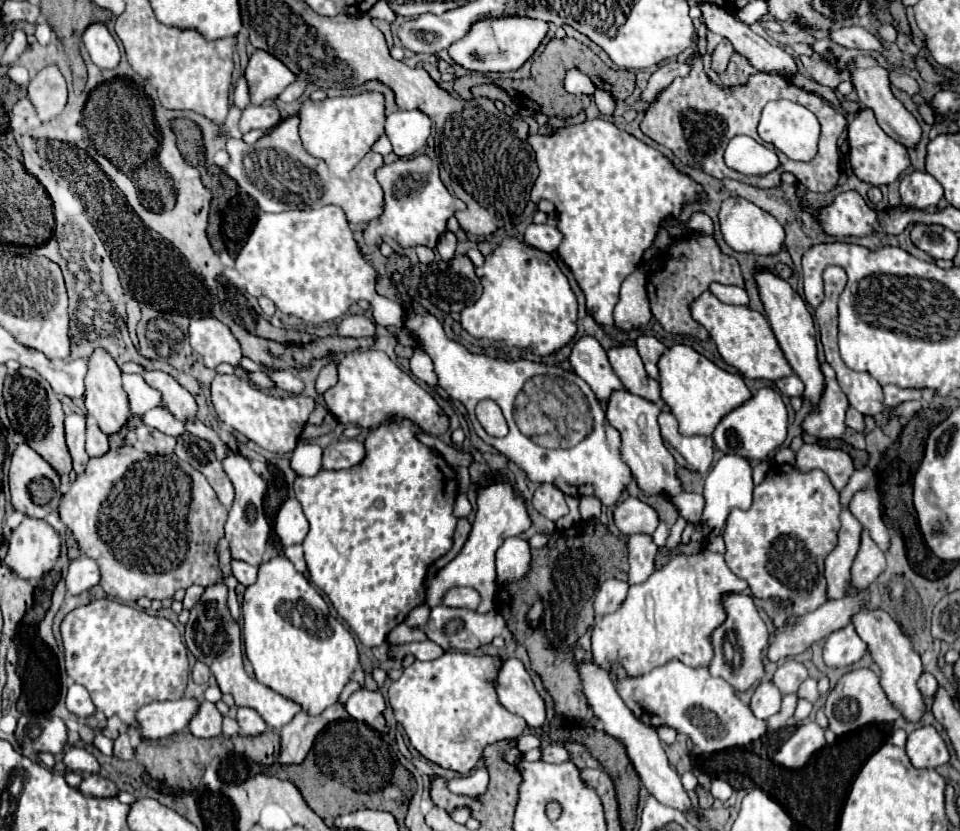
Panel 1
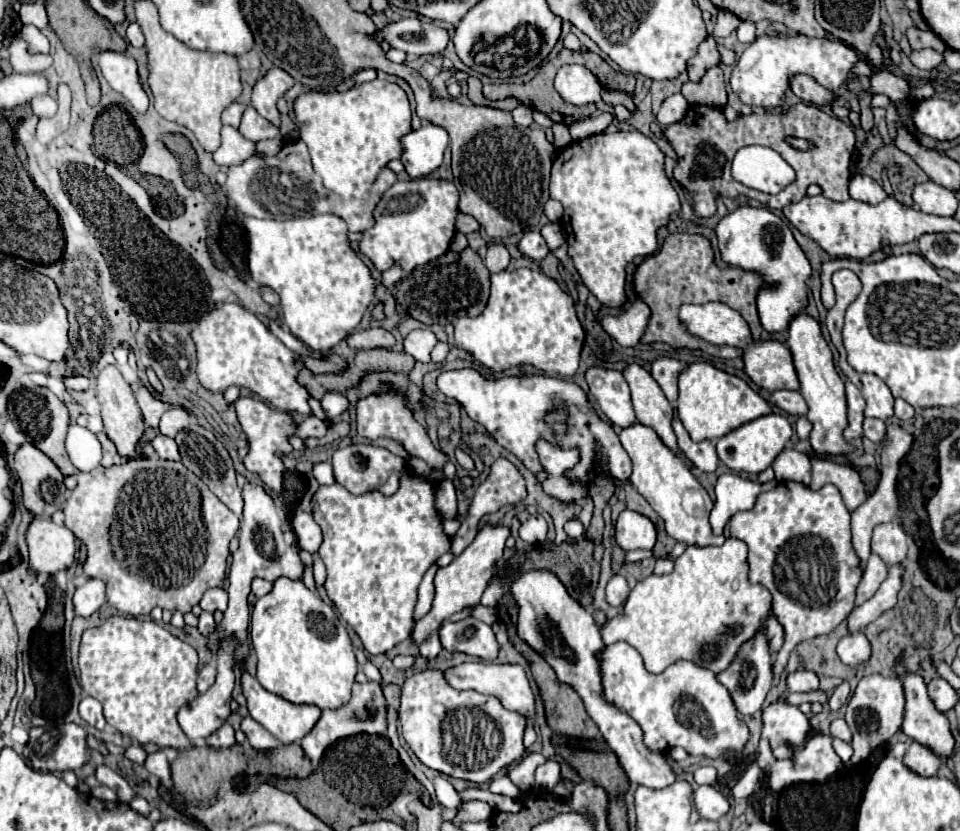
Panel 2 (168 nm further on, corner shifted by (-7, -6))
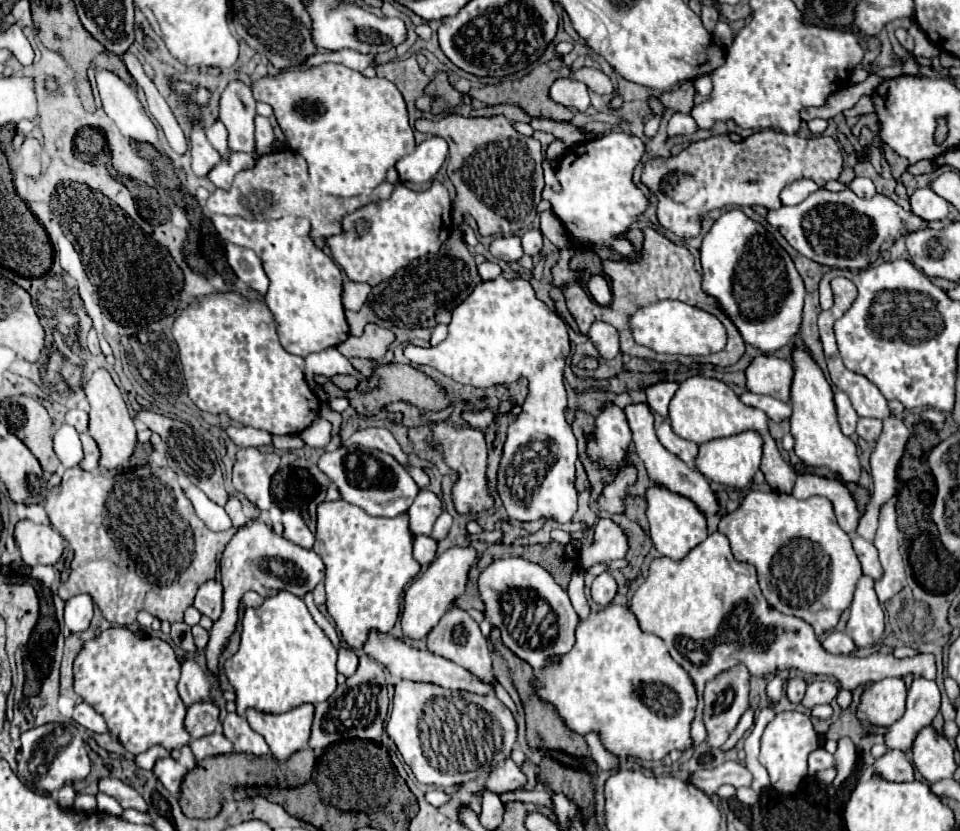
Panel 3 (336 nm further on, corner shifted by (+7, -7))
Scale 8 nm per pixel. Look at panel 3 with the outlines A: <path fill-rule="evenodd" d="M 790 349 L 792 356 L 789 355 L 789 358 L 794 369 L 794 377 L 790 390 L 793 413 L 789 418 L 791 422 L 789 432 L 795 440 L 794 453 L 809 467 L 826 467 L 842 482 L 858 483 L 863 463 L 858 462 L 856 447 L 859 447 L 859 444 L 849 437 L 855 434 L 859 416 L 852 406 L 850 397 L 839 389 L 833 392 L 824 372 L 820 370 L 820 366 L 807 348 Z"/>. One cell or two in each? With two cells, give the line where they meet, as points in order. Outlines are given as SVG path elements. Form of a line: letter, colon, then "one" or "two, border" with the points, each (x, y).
A: two, border (834, 392), (832, 399), (836, 417), (841, 431), (848, 437)

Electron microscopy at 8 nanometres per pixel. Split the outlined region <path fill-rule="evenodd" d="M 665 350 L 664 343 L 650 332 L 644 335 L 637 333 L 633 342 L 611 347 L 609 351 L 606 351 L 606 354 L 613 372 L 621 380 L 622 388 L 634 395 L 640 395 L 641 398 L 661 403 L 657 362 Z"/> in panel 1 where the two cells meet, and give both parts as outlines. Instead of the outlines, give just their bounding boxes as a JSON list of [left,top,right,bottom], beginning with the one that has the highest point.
[[633,332,666,380],[606,342,661,403]]

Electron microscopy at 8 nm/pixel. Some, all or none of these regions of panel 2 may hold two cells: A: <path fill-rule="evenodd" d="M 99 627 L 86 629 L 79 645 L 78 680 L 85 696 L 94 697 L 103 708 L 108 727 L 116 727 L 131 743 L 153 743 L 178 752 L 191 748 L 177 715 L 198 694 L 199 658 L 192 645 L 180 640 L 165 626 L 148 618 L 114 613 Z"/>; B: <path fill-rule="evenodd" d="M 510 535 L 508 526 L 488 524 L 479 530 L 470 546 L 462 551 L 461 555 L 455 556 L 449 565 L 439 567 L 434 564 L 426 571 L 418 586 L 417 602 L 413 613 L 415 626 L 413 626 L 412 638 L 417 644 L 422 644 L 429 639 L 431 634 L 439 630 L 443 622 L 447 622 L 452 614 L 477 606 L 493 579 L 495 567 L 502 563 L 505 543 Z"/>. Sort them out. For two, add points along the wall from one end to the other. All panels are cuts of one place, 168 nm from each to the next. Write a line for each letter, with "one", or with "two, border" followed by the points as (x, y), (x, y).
A: one
B: two, border (439, 567), (433, 576), (434, 593), (430, 607), (420, 618), (415, 620)

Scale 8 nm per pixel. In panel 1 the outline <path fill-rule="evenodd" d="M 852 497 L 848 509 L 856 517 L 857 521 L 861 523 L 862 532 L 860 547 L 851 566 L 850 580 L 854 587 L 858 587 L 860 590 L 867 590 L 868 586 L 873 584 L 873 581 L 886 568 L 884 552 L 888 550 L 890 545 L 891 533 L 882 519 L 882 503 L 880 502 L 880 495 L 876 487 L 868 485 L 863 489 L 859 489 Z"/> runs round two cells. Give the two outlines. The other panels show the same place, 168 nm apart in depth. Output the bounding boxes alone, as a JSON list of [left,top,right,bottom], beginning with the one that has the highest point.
[[849,485,890,552],[850,528,885,590]]

